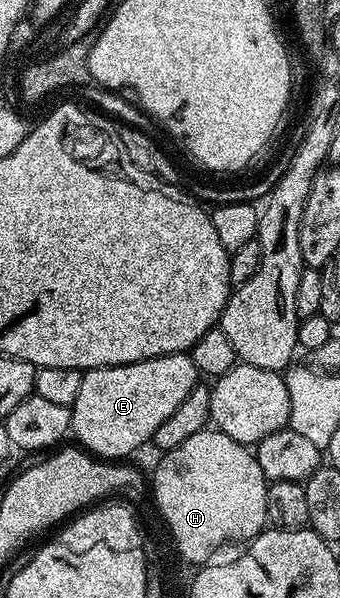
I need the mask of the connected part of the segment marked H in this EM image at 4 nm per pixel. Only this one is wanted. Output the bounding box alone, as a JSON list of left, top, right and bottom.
[151,430,269,566]

